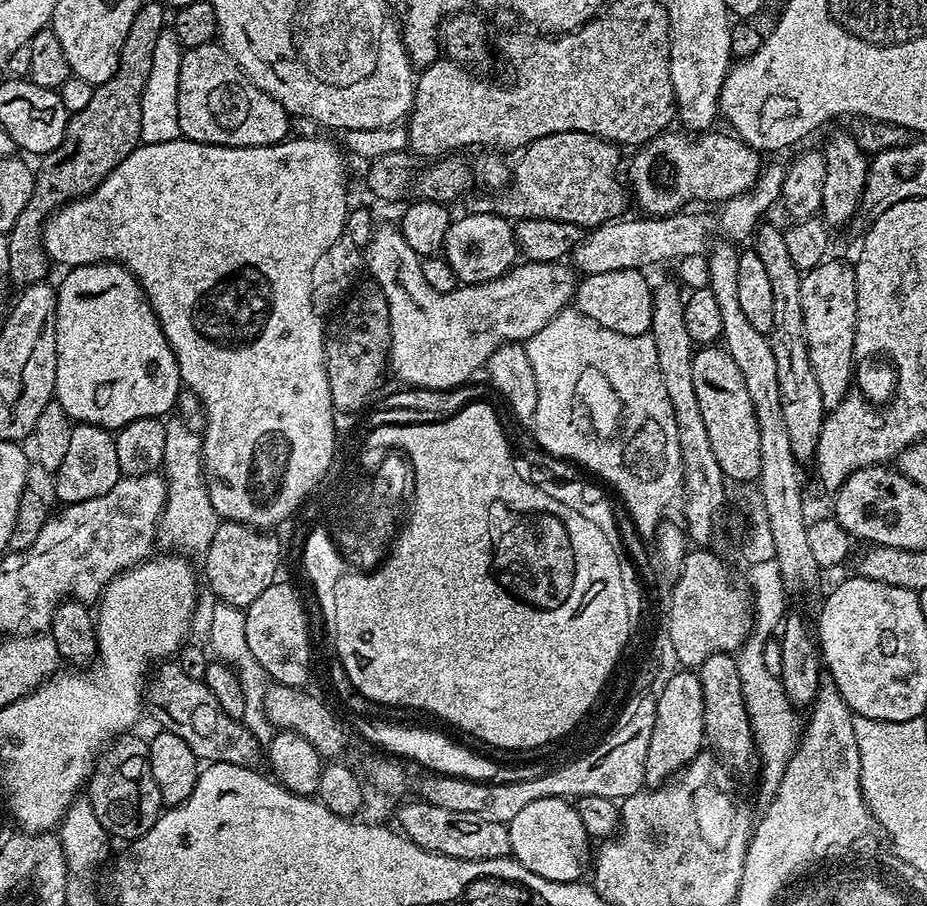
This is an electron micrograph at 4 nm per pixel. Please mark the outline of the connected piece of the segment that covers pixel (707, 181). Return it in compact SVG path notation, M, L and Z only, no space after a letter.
M665 130L647 144L637 147L633 151L636 153L632 156L628 176L626 168L631 199L632 196L636 199L641 208L639 211L645 217L679 213L687 200L723 202L754 186L762 169L762 156L739 136L709 130L692 138L688 144L689 137L683 131L672 131Z

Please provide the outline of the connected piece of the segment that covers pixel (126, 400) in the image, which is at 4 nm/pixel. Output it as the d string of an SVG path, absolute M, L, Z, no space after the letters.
M105 262L103 264L80 264L77 268L68 268L65 271L64 281L56 288L56 353L58 354L58 370L56 371L55 403L60 404L69 419L76 424L93 424L99 428L119 430L136 419L164 418L175 409L182 385L178 362L174 358L174 350L170 342L166 342L166 334L162 334L162 326L144 296L135 278L120 264Z

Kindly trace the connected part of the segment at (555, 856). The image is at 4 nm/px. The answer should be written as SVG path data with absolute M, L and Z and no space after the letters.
M565 797L538 798L538 802L530 802L530 806L525 806L507 825L511 855L519 864L526 866L526 870L550 882L571 884L577 883L584 871L589 871L590 838L586 834L586 826L582 826L582 818L578 818L575 803Z

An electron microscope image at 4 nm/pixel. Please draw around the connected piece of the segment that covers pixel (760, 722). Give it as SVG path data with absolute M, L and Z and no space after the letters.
M775 559L756 562L749 565L747 570L748 582L752 588L752 592L750 591L750 606L753 610L752 632L743 647L737 651L736 661L742 681L742 698L746 702L747 716L750 718L755 753L758 763L760 762L760 782L755 807L763 812L769 808L770 802L778 792L786 766L789 765L790 758L799 744L804 724L779 677L773 676L773 673L771 676L770 668L766 664L765 652L768 640L771 636L773 639L779 631L788 612L786 609L788 591L785 583L782 582L781 570Z

